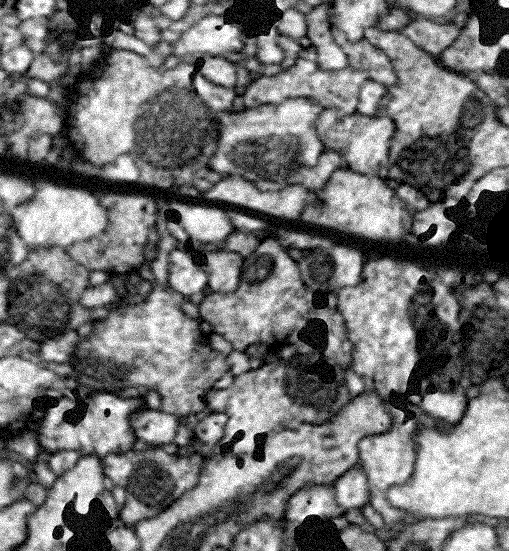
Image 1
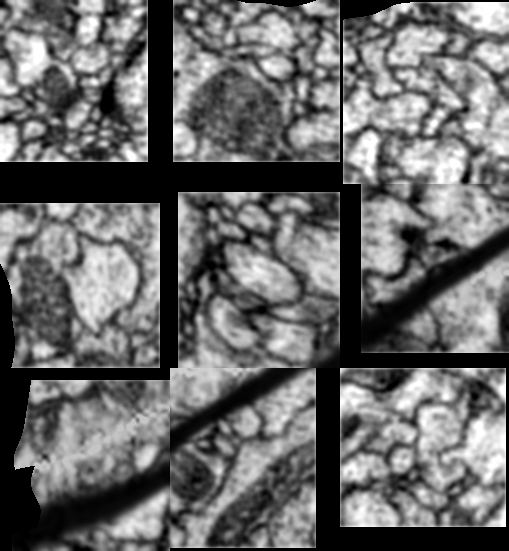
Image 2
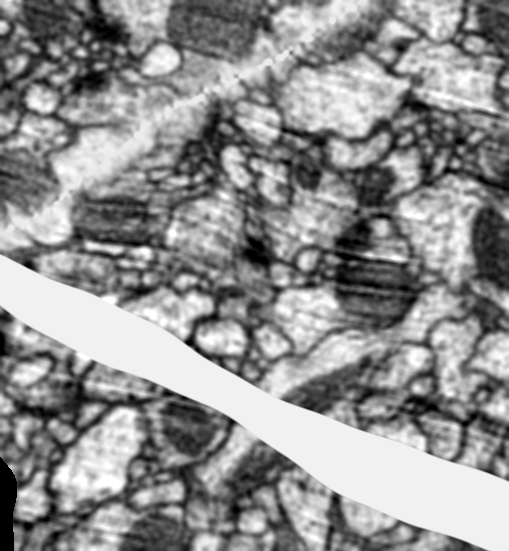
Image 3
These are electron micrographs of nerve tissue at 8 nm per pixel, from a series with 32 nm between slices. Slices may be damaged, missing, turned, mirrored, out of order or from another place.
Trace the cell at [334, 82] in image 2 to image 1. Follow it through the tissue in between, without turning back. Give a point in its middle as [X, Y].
[332, 89]

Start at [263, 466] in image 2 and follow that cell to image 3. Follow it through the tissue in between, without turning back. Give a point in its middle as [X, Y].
[294, 390]

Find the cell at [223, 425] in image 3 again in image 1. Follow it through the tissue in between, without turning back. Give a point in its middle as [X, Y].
[152, 481]

